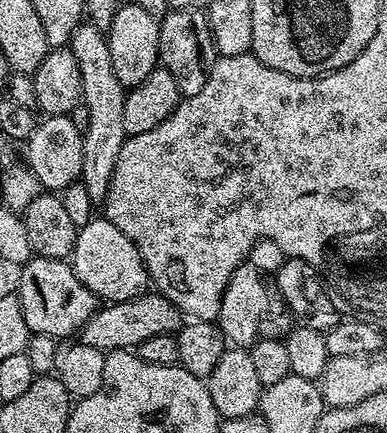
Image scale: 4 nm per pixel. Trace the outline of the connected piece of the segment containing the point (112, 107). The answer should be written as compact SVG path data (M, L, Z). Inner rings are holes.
M82 22L72 35L71 50L78 58L78 70L82 73L82 105L88 111L88 126L82 132L82 174L79 183L86 186L86 194L93 205L103 205L110 190L110 178L114 178L114 166L118 154L122 154L125 142L122 126L122 106L126 90L110 66L110 46L105 33L99 32L93 24Z

